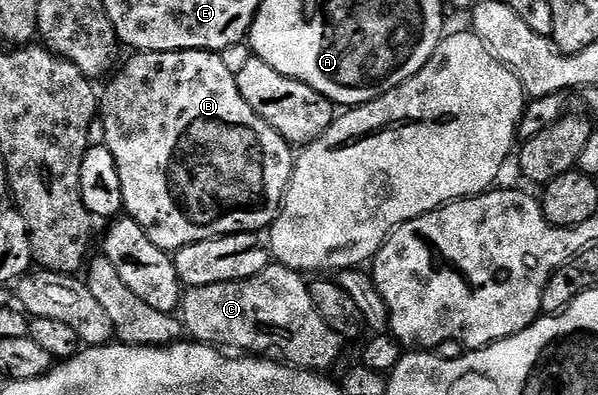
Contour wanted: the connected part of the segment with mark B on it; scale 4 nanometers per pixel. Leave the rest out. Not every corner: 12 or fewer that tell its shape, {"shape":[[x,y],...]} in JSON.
{"shape":[[219,53],[100,92],[125,215],[171,254],[269,229],[296,152]]}

